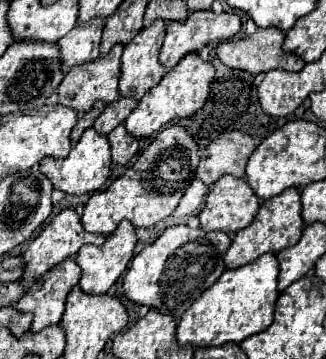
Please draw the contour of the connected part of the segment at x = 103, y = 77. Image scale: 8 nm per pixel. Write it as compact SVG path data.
M114 45L112 51L96 61L74 65L68 69L64 81L58 87L60 103L72 109L90 111L96 99L112 103L120 97L118 79L120 79L120 55L122 45Z

